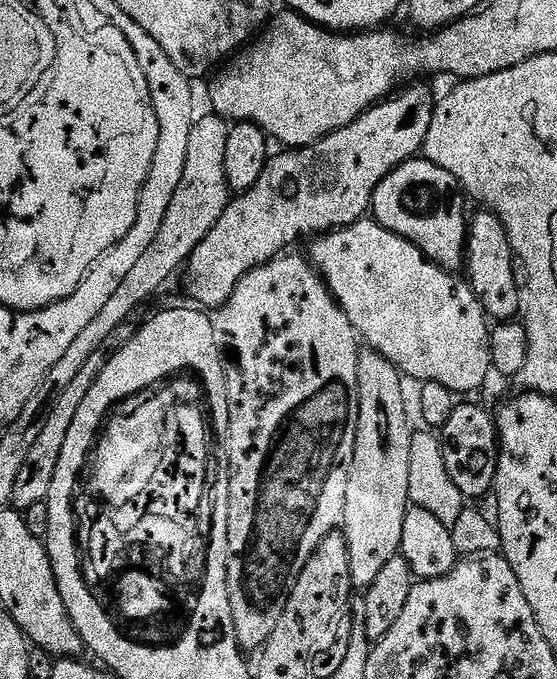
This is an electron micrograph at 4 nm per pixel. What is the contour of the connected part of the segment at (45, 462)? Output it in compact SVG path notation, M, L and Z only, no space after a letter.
M131 323L118 326L118 330L114 330L114 334L110 334L110 338L106 338L103 348L94 350L94 354L90 354L90 358L86 358L86 363L82 365L82 370L78 370L77 376L71 381L66 382L66 386L59 389L58 395L53 399L49 409L46 422L42 426L42 434L38 434L38 442L34 442L30 454L26 454L26 462L22 462L22 470L18 470L18 478L14 482L14 490L12 491L11 507L17 510L29 510L28 508L36 508L45 503L50 494L50 481L54 479L54 469L58 466L58 454L62 454L62 445L66 439L66 430L70 430L70 425L74 422L74 414L78 414L78 406L82 406L82 398L86 398L88 393L94 386L94 382L98 382L98 374L102 374L102 370L106 370L106 362L111 353L117 352L120 347L127 344L128 339L132 337L134 328Z

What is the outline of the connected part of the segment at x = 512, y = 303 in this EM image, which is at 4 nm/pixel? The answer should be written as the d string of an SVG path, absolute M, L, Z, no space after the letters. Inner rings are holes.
M487 210L471 217L466 249L466 279L484 307L484 313L493 321L515 321L522 312L522 289L514 282L512 244L500 219Z

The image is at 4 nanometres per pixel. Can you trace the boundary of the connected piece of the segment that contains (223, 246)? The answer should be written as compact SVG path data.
M416 86L405 87L405 92L401 91L391 101L392 108L387 108L389 105L384 102L375 104L354 122L324 136L318 143L281 151L284 152L281 156L273 155L262 170L262 178L258 178L258 182L254 182L250 190L229 199L214 230L210 230L210 234L206 234L206 238L202 238L202 242L198 242L198 246L190 254L182 272L184 288L192 299L189 301L195 302L204 310L221 308L230 294L234 294L234 286L238 286L247 272L253 272L258 266L275 260L287 249L284 248L287 244L292 244L303 236L312 238L317 234L349 228L351 224L365 219L372 206L372 192L382 182L382 178L386 178L407 160L413 159L423 149L426 134L430 134L430 122L434 118L437 101L427 100L422 89L412 87Z

